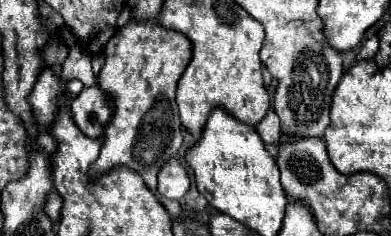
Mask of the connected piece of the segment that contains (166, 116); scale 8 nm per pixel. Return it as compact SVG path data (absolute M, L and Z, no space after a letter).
M156 20L128 22L108 40L102 54L106 64L98 74L98 88L110 96L112 116L104 126L102 150L90 166L88 176L96 178L116 166L126 166L140 174L146 186L154 190L160 168L174 158L182 146L176 84L188 66L192 44L186 36L160 28Z

